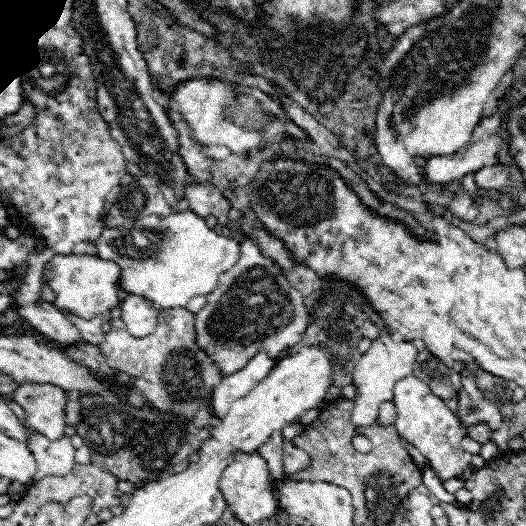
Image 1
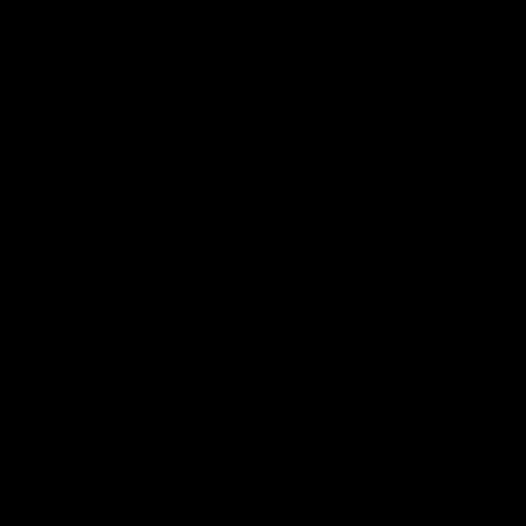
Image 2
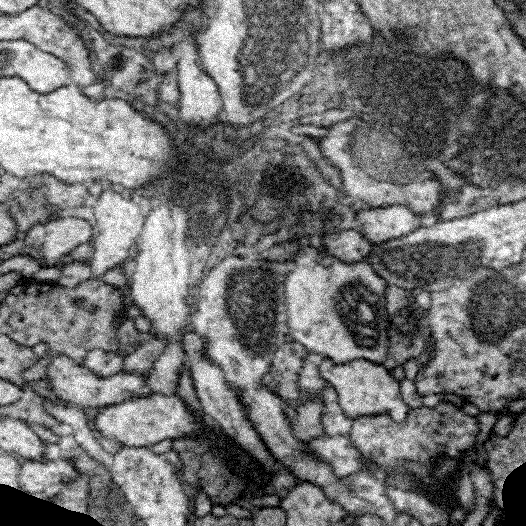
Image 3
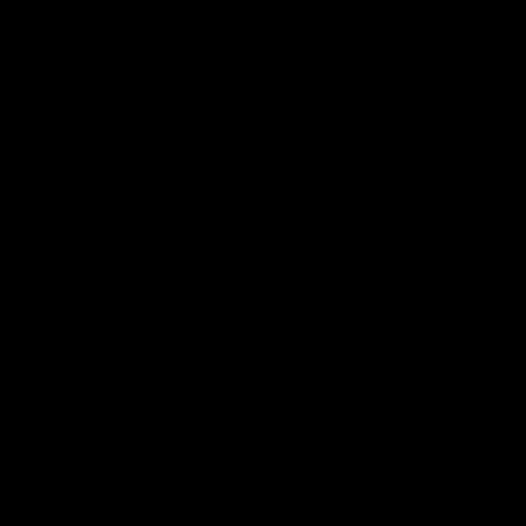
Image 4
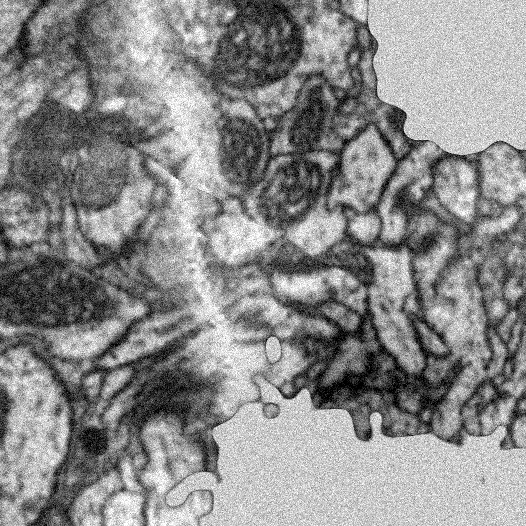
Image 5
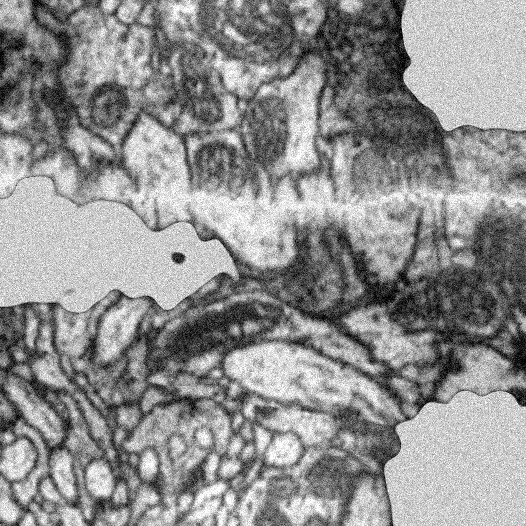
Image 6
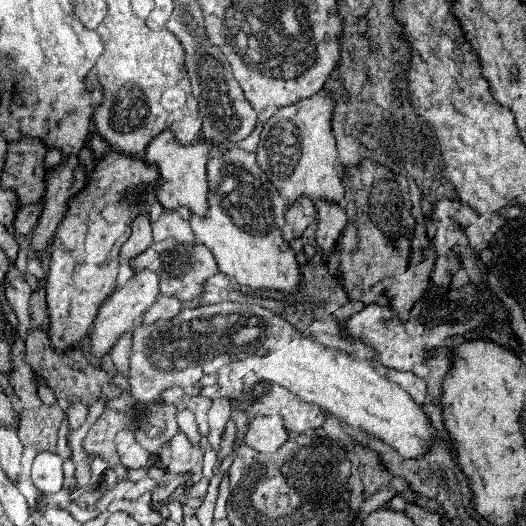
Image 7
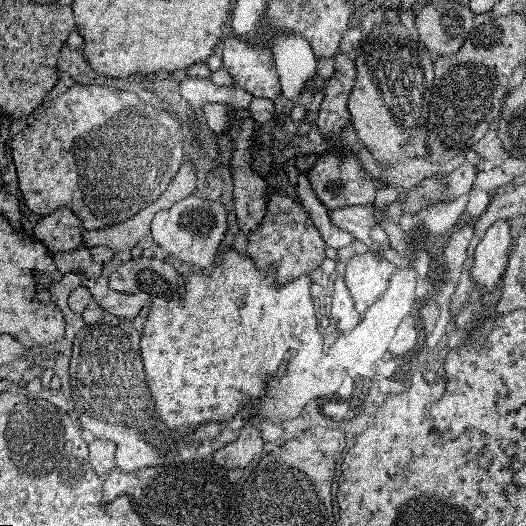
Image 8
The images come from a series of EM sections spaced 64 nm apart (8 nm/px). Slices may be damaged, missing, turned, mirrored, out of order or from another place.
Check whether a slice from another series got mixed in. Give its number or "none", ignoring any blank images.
8

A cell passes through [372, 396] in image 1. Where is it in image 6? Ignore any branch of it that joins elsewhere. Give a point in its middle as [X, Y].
[279, 416]

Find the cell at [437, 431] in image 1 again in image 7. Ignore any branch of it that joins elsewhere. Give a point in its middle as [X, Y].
[267, 435]

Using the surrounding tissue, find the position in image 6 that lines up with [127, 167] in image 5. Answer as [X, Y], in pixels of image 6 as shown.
[350, 182]

